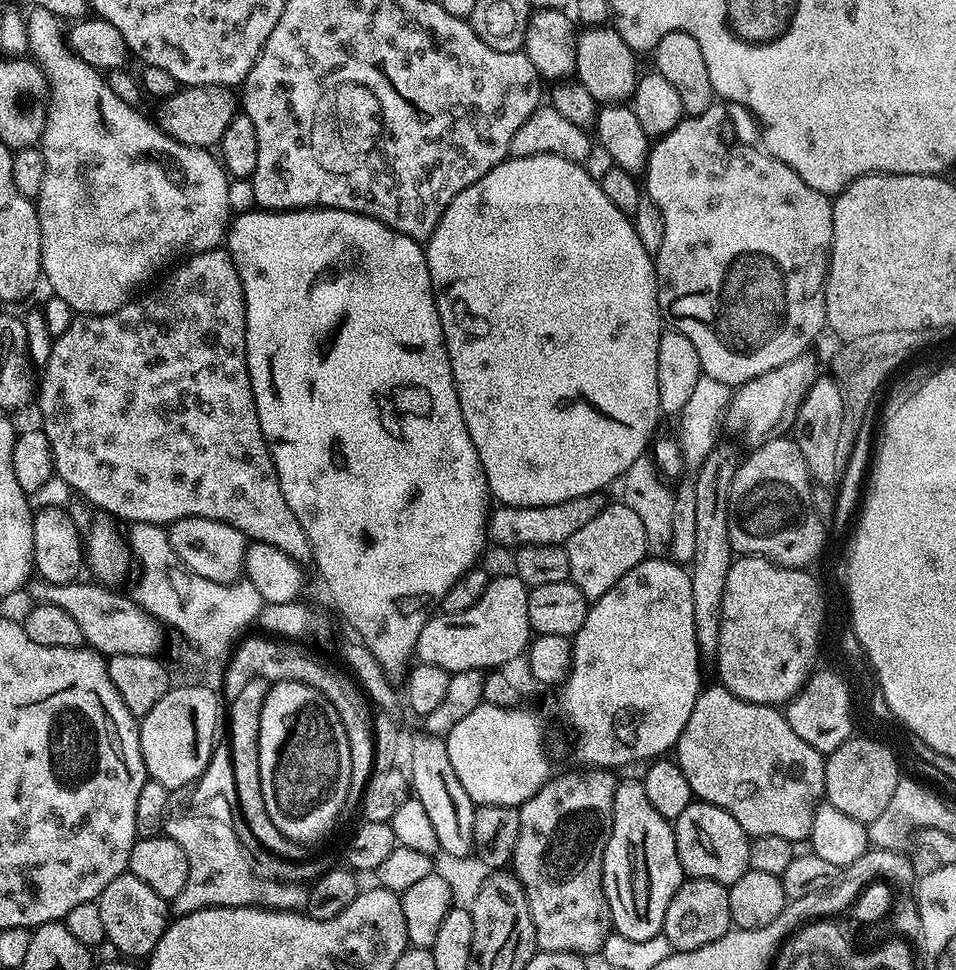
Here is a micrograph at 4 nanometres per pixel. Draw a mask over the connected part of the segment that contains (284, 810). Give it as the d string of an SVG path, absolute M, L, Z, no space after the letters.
M275 681L266 694L265 705L262 706L261 725L258 729L258 759L261 767L262 798L266 802L266 814L270 814L270 822L278 826L286 840L295 841L300 846L310 843L311 840L322 839L331 830L332 823L342 816L346 794L350 790L350 742L346 738L342 718L338 718L338 710L334 710L334 706L330 706L330 702L326 702L326 698L322 698L322 694L312 686L306 686L302 682Z

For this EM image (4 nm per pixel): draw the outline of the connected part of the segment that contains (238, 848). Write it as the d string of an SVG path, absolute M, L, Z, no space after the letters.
M184 820L184 824L169 824L164 822L163 835L169 836L174 842L180 840L178 846L182 846L182 851L186 854L186 858L190 862L190 874L186 878L186 886L182 890L182 894L178 894L178 898L171 901L170 908L176 916L185 916L187 912L197 912L203 908L247 908L255 906L258 908L267 908L269 910L279 910L282 912L304 912L308 907L309 889L301 884L279 882L277 879L261 879L253 872L253 867L249 857L244 853L242 844L238 842L235 832L232 828L224 828L224 824L208 824L208 820Z

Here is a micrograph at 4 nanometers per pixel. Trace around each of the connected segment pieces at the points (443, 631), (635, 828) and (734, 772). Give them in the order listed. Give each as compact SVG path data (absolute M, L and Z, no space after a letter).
M514 574L489 579L486 590L470 610L462 614L436 614L418 634L415 659L422 664L442 666L447 672L462 670L500 670L511 660L525 655L530 643L528 585Z
M621 779L614 790L614 818L604 851L604 893L610 906L614 931L626 938L634 938L634 942L646 942L646 938L661 935L670 898L674 898L678 886L682 886L685 879L686 873L678 858L673 825L662 818L662 814L654 810L650 798L646 798L643 779Z
M723 684L705 687L694 702L690 722L678 738L674 749L676 765L686 774L690 790L697 801L725 808L749 837L778 834L793 842L807 841L812 835L814 814L824 800L825 757L814 746L802 742L779 707L740 700Z

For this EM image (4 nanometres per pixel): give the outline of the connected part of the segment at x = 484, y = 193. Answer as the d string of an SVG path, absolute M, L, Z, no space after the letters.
M550 154L531 156L530 158L513 156L503 160L498 166L494 166L494 170L490 170L490 174L478 178L478 182L474 182L474 186L466 186L466 190L462 190L462 194L458 194L458 198L454 198L454 202L450 202L450 206L446 206L438 226L434 226L434 234L426 242L432 290L436 293L436 309L438 310L438 318L442 322L446 350L454 374L454 383L456 383L458 390L458 402L462 406L462 418L466 422L466 430L470 430L470 442L474 442L474 450L478 450L478 458L482 462L482 470L486 474L489 493L495 499L497 496L501 505L510 508L554 506L558 502L570 502L570 498L582 498L582 494L604 492L607 489L607 484L612 484L615 480L616 484L623 477L627 468L633 465L634 460L649 451L650 441L648 442L648 439L655 434L656 423L662 418L657 377L658 342L662 331L662 317L658 306L658 294L656 293L654 256L650 248L648 252L643 238L636 233L636 228L632 223L633 221L629 216L622 214L622 210L618 210L618 206L614 206L614 202L610 202L610 198L606 198L599 180L590 178L590 174L586 174L583 164L575 164L561 156L551 156Z

